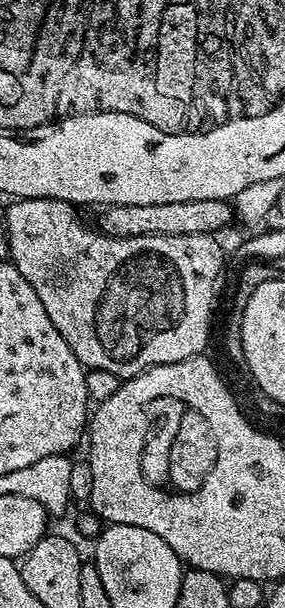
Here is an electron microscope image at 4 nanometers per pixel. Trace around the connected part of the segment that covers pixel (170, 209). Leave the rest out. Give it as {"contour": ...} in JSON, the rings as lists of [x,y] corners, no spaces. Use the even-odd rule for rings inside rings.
{"contour":[[[194,200],[175,201],[171,204],[116,205],[103,209],[97,229],[116,238],[129,238],[136,235],[196,235],[218,234],[234,220],[234,211],[229,201]]]}

